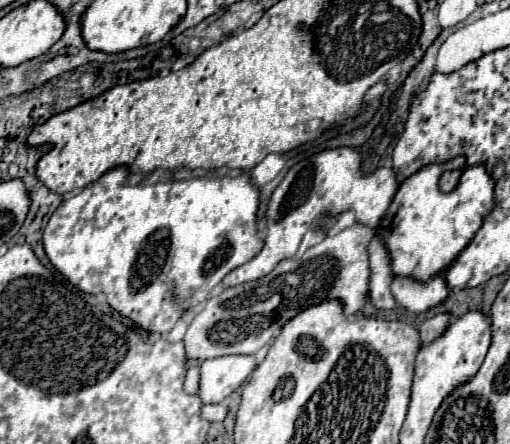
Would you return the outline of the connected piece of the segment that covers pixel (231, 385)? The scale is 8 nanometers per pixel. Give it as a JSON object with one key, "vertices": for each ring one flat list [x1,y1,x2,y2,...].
{"vertices":[[220,356,204,360,200,366,200,398,208,402,224,402,252,374,254,356]]}

